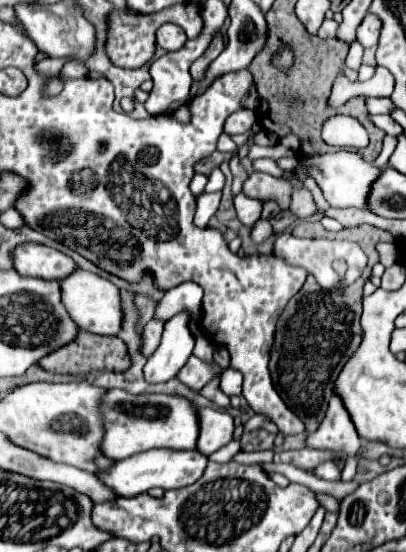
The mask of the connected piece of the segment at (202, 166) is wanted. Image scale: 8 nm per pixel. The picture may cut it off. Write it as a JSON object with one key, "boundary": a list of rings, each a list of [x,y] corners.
{"boundary":[[[216,150],[211,156],[201,160],[195,165],[195,172],[209,176],[214,168],[219,167],[225,161],[229,161],[234,155],[235,152],[222,153]]]}

